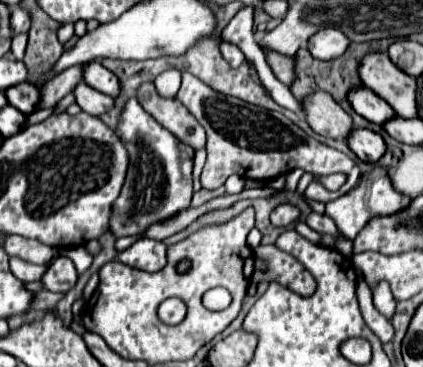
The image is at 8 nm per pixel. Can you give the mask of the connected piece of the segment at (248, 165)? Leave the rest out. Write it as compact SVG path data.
M183 71L181 79L183 81L177 99L193 113L193 117L203 125L207 133L207 163L201 173L201 185L205 189L219 189L233 173L265 183L277 175L289 173L295 167L301 167L303 171L315 177L345 173L347 181L337 191L327 191L321 183L309 183L307 197L321 203L329 203L345 195L357 183L361 171L345 153L315 141L303 129L293 125L283 113L267 111L263 107L245 103L237 97L221 95L211 87L207 87L201 79L191 75L189 71Z

